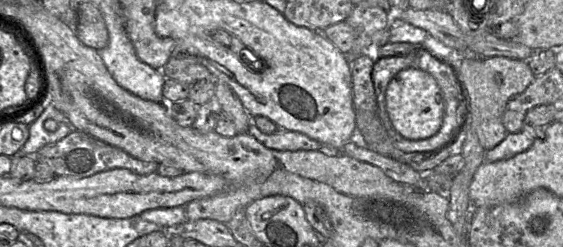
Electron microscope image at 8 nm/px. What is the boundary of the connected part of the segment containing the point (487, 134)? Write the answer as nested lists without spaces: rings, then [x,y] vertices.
[[[465,56],[450,65],[453,66],[459,82],[466,91],[471,128],[476,131],[483,148],[486,151],[491,150],[508,134],[502,123],[508,101],[522,93],[531,84],[535,75],[527,61],[503,56]]]

